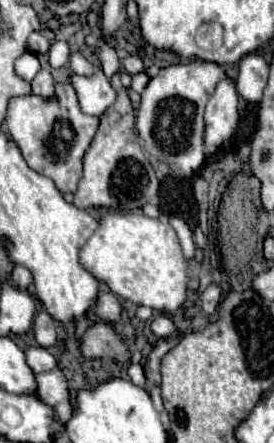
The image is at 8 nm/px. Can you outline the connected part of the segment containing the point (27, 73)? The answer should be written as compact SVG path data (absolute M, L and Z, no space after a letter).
M26 52L18 58L16 62L16 72L24 78L24 80L32 80L36 76L36 72L40 70L40 62L32 52Z

